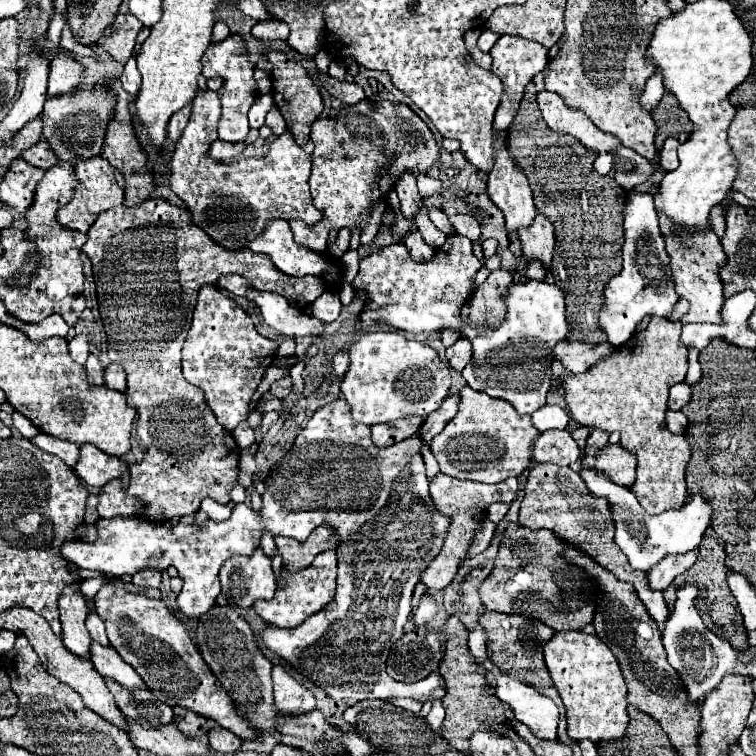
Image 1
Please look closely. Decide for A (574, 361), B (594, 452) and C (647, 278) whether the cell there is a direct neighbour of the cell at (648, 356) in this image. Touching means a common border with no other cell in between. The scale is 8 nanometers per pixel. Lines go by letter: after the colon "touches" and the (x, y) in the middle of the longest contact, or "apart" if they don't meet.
A: touches (594, 364)
B: touches (636, 461)
C: touches (626, 340)

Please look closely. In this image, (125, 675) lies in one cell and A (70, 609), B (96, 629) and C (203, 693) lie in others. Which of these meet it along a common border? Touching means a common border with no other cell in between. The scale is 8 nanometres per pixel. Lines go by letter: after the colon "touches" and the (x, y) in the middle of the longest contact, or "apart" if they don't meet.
A: touches (89, 648)
B: touches (100, 643)
C: touches (128, 663)

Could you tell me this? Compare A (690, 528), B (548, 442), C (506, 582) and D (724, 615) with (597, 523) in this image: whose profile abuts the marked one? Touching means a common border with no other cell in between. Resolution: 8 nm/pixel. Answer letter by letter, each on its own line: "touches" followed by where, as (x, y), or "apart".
A: touches (613, 522)
B: touches (556, 464)
C: touches (543, 528)
D: touches (665, 600)

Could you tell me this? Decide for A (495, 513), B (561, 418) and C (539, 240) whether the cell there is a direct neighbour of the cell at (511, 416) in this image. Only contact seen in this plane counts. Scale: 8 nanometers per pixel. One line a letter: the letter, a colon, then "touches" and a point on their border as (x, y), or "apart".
A: apart
B: touches (533, 423)
C: apart

